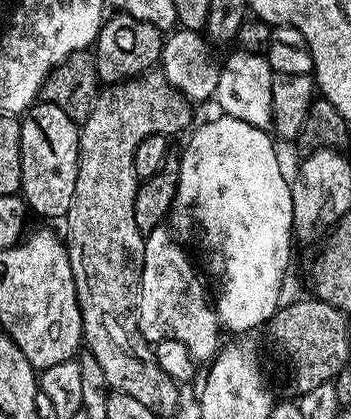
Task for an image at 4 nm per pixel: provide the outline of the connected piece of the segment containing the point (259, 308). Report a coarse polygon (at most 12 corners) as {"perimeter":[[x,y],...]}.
{"perimeter":[[219,114],[181,152],[173,226],[218,254],[218,320],[278,312],[295,242],[269,130]]}

